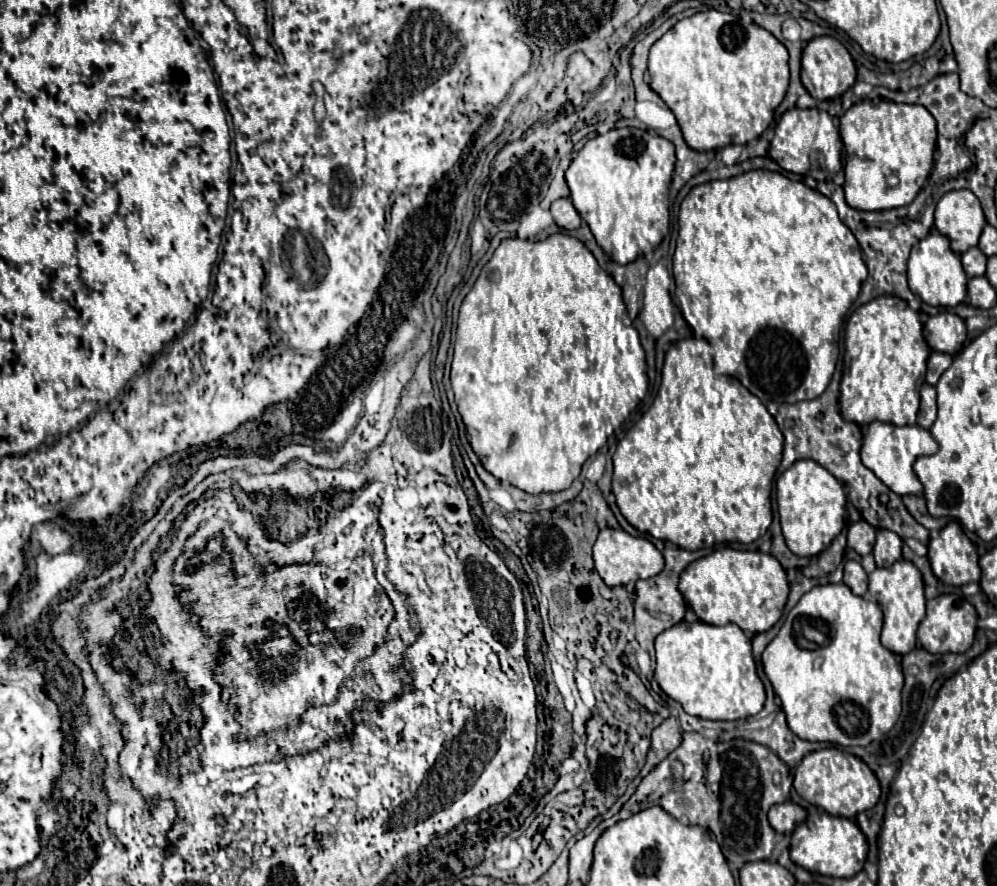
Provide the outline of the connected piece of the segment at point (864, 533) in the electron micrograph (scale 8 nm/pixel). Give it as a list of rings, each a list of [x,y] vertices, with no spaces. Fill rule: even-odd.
[[[858,521],[848,528],[847,547],[854,549],[862,557],[872,553],[874,539],[876,539],[876,529],[872,525],[868,525],[866,521]]]

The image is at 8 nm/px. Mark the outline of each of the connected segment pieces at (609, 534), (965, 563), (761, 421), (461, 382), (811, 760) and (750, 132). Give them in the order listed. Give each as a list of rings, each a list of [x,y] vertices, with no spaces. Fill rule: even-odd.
[[[602,529],[592,549],[592,558],[598,575],[604,579],[606,585],[626,585],[630,581],[648,579],[658,575],[664,569],[664,557],[654,547],[652,541],[642,537],[632,537],[624,529]]]
[[[948,523],[936,539],[928,543],[928,561],[936,579],[946,585],[962,587],[980,581],[978,553],[964,535],[960,523]]]
[[[680,339],[676,341],[664,359],[662,367],[662,381],[658,395],[652,403],[652,407],[642,415],[642,419],[626,433],[626,437],[617,445],[616,453],[613,455],[612,493],[616,495],[616,505],[620,507],[620,513],[626,517],[626,521],[636,527],[642,533],[652,535],[654,539],[666,539],[674,545],[680,545],[682,549],[704,549],[712,547],[716,543],[724,541],[738,541],[738,543],[752,543],[760,535],[766,533],[766,529],[772,523],[772,505],[770,505],[770,487],[772,479],[775,478],[776,469],[782,461],[782,447],[784,447],[784,435],[778,429],[774,417],[768,413],[768,409],[762,405],[762,401],[746,391],[742,383],[734,377],[720,377],[712,369],[712,347],[706,339]]]
[[[556,233],[538,243],[522,239],[504,239],[500,243],[500,247],[494,251],[494,257],[484,265],[472,291],[462,301],[450,381],[456,395],[458,411],[466,425],[466,439],[472,445],[484,469],[492,473],[496,479],[508,481],[510,485],[532,495],[564,491],[566,487],[570,487],[570,483],[580,475],[582,463],[588,457],[592,457],[602,445],[607,444],[609,436],[614,433],[614,428],[621,426],[624,419],[636,409],[636,405],[644,399],[648,389],[644,349],[640,345],[638,331],[632,327],[632,321],[626,313],[620,287],[614,283],[614,279],[610,279],[608,273],[600,269],[594,255],[578,239],[564,233]]]
[[[836,747],[808,753],[796,769],[794,789],[804,801],[822,807],[828,815],[838,815],[846,819],[854,819],[858,813],[872,809],[880,799],[880,783],[870,767],[862,759],[854,755],[848,757]]]
[[[710,9],[710,11],[704,11],[704,13],[696,13],[692,17],[686,17],[682,21],[678,21],[668,33],[664,33],[652,47],[650,47],[650,57],[648,57],[648,77],[650,77],[650,89],[656,91],[660,95],[660,99],[666,103],[666,107],[674,113],[680,129],[682,129],[682,135],[684,135],[684,141],[690,149],[694,151],[712,151],[712,149],[722,149],[730,143],[738,143],[738,145],[744,145],[756,137],[762,135],[762,131],[770,125],[772,121],[772,115],[774,115],[774,109],[782,103],[784,95],[786,95],[786,89],[788,89],[788,51],[786,47],[774,39],[774,35],[770,35],[770,31],[758,27],[756,23],[748,23],[748,25],[742,25],[742,21],[736,17],[736,15],[730,15],[730,13],[722,13],[722,11],[716,11],[716,9]]]

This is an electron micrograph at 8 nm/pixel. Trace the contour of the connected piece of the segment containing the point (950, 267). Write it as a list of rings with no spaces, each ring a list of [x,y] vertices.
[[[932,231],[928,237],[918,241],[912,247],[908,259],[908,285],[914,295],[918,295],[924,303],[934,307],[954,307],[966,301],[966,283],[968,275],[960,263],[960,257],[950,249],[950,243],[944,235]]]

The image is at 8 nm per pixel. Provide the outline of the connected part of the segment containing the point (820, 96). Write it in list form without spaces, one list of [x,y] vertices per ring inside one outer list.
[[[824,35],[824,37],[814,37],[806,43],[802,53],[802,85],[814,99],[826,101],[838,97],[846,93],[854,85],[854,81],[856,81],[854,61],[840,41]]]

